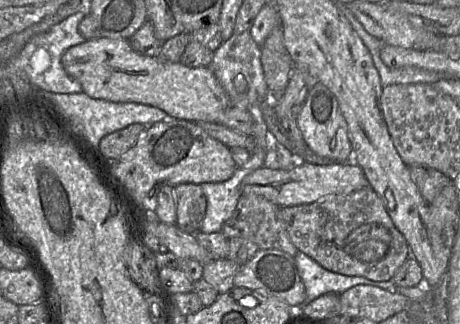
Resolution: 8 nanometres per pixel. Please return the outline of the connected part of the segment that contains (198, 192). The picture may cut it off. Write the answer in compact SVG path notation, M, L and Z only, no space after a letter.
M180 184L173 188L177 226L186 232L199 232L207 201L199 184Z

